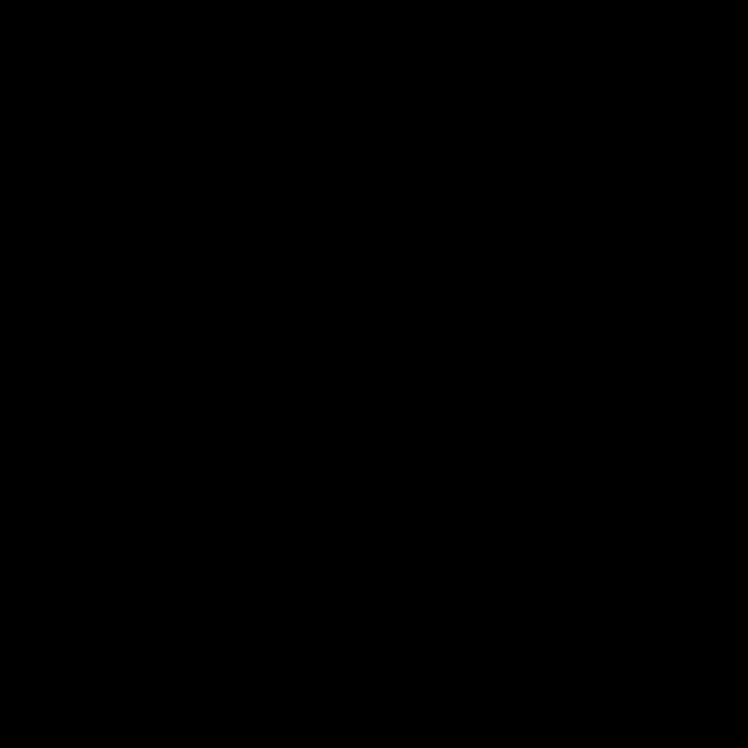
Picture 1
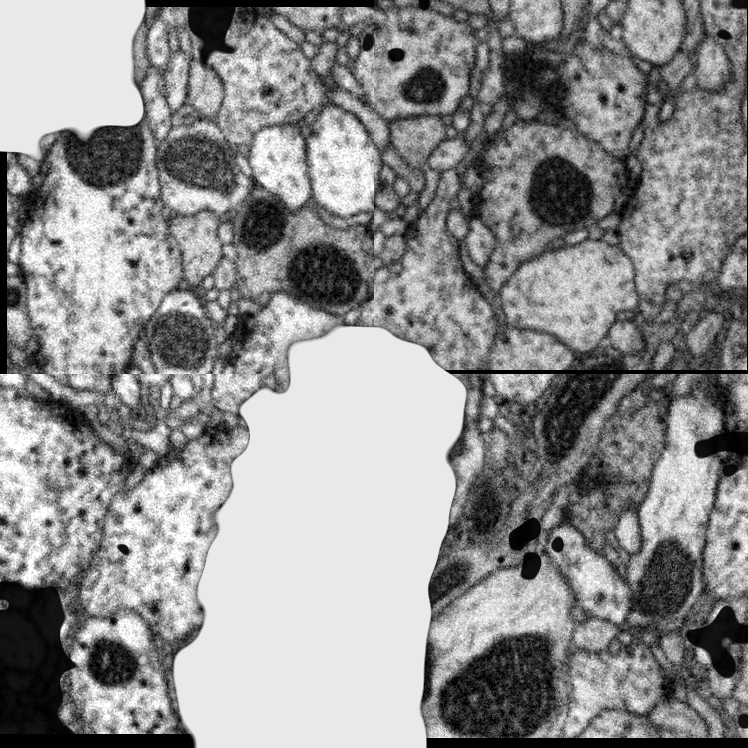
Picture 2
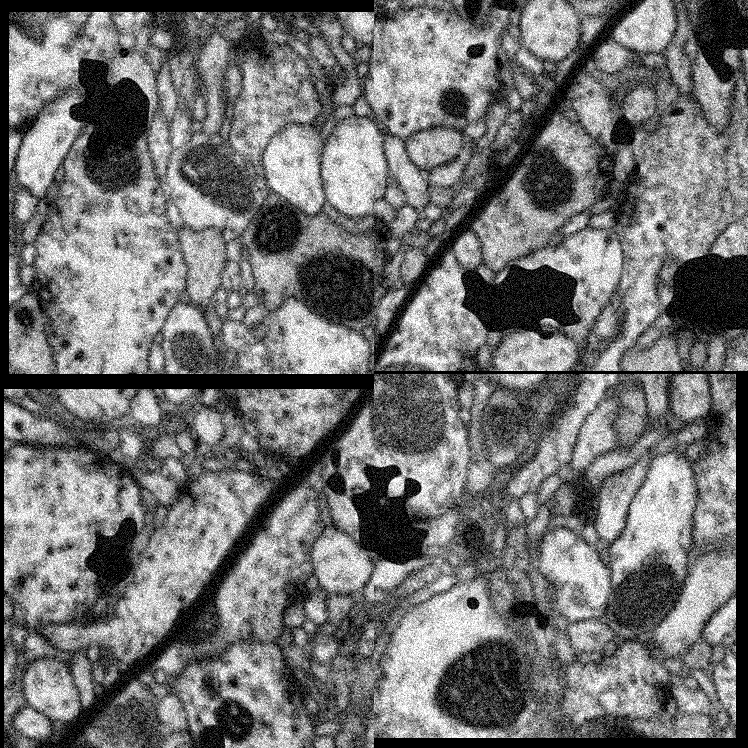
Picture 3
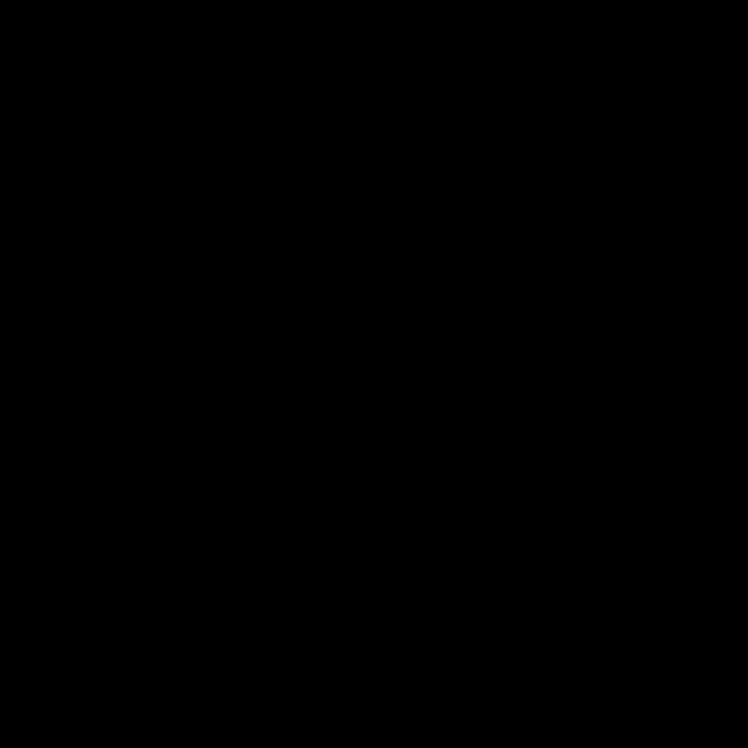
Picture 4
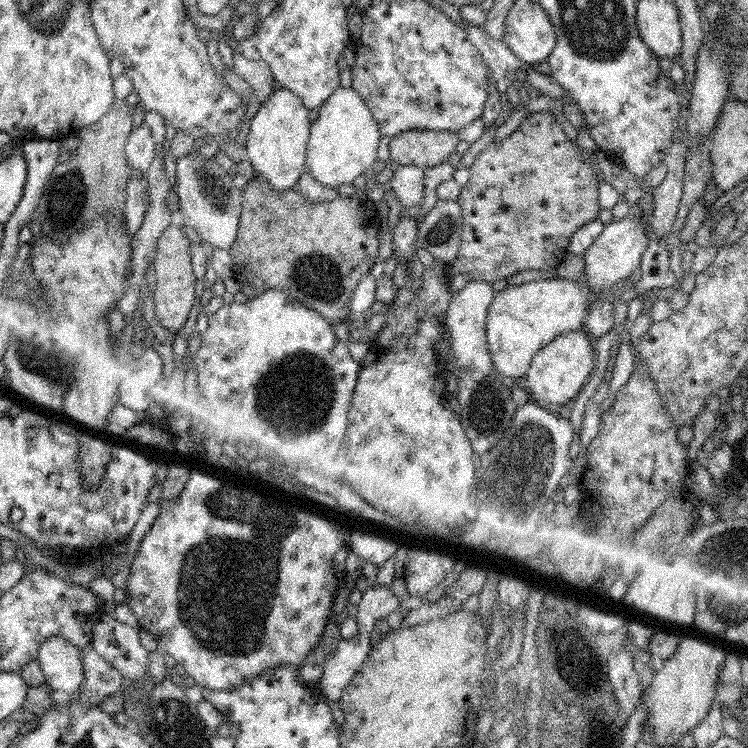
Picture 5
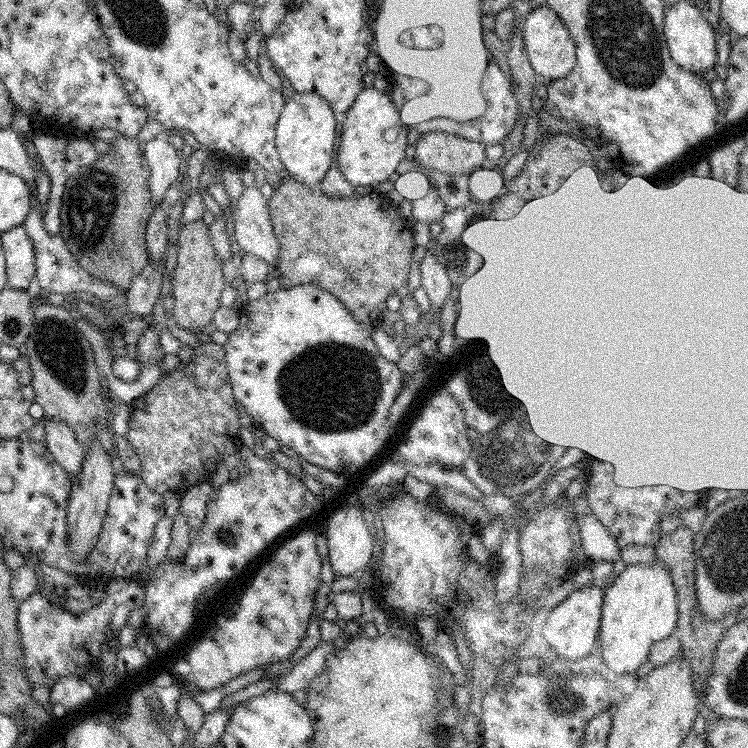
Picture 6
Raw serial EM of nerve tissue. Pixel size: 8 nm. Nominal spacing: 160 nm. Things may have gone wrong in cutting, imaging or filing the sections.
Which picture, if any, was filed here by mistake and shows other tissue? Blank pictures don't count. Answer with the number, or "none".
none

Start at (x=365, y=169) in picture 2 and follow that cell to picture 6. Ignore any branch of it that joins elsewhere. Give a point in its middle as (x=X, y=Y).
(x=375, y=141)

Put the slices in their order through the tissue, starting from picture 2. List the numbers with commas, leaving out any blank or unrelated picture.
2, 3, 5, 6

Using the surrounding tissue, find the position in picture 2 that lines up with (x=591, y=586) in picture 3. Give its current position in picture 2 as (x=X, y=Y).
(x=607, y=590)

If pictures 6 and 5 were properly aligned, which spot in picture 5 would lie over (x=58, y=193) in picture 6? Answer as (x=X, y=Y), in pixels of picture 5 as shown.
(x=40, y=201)

